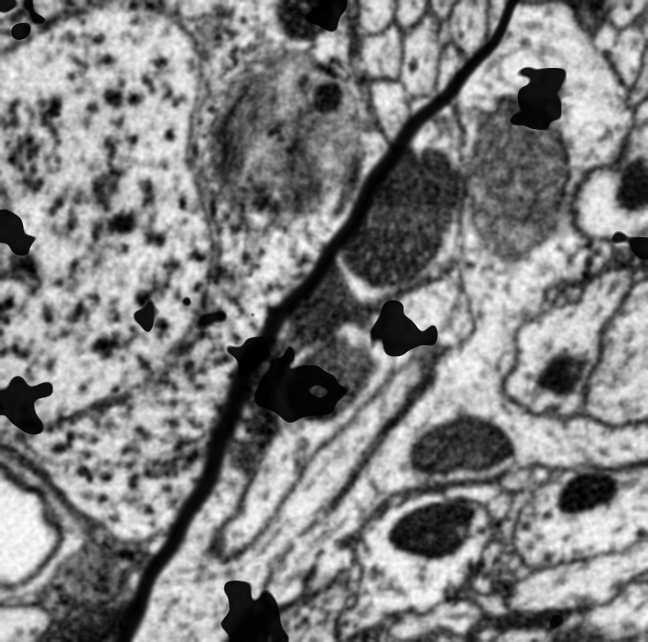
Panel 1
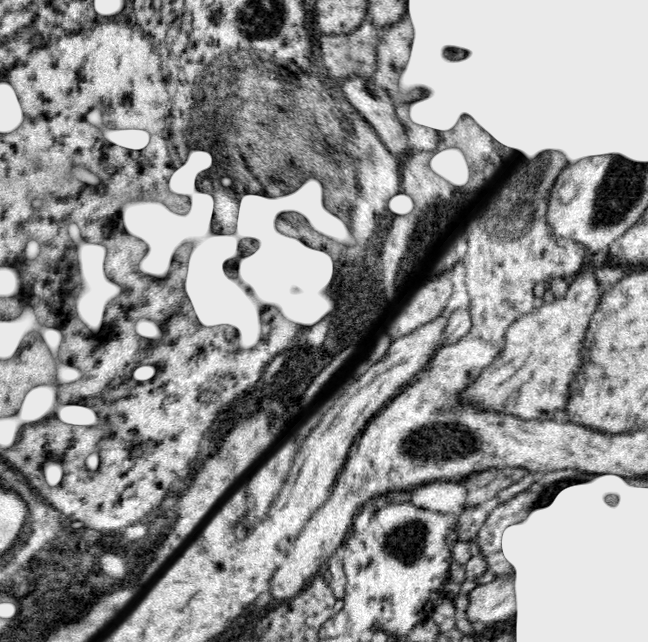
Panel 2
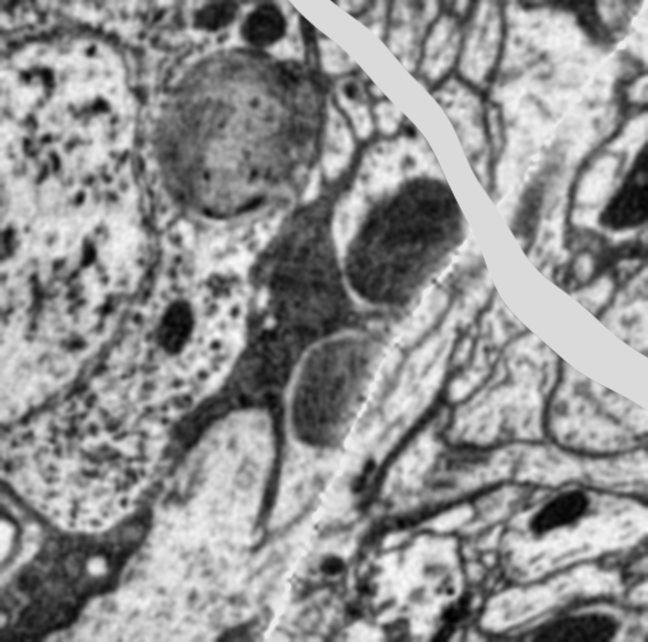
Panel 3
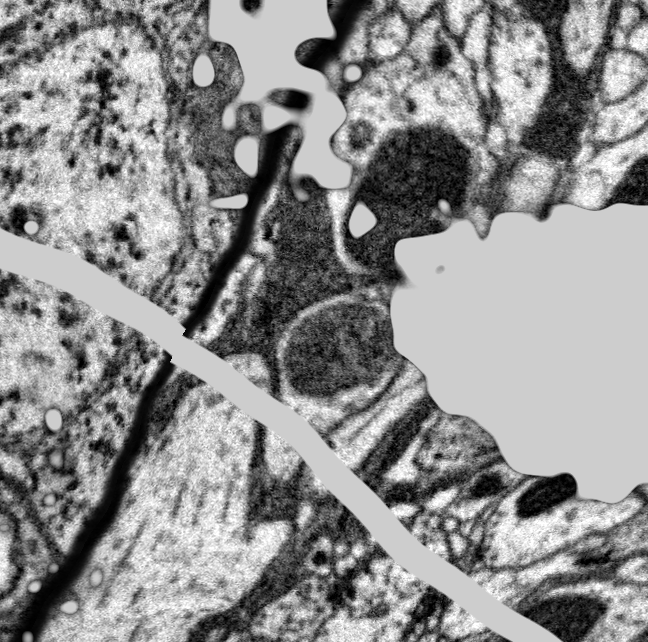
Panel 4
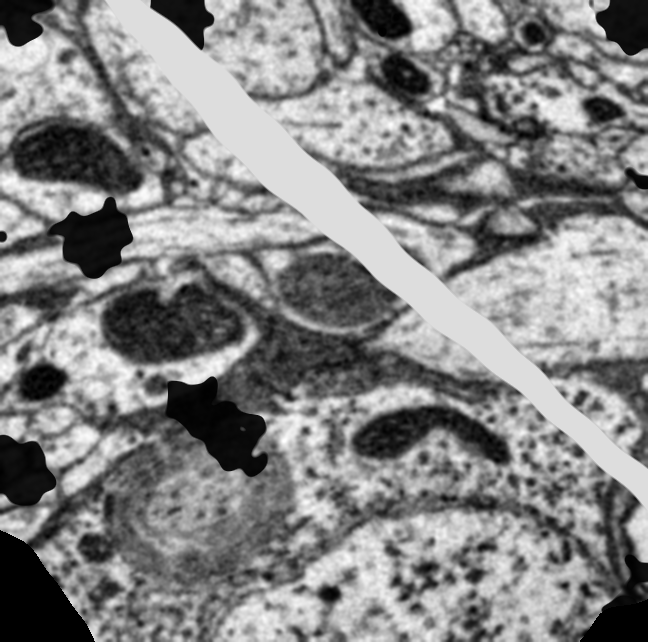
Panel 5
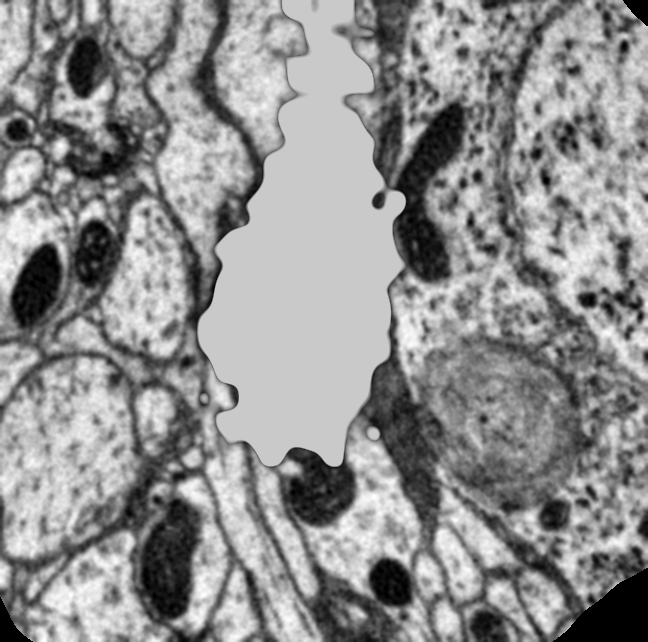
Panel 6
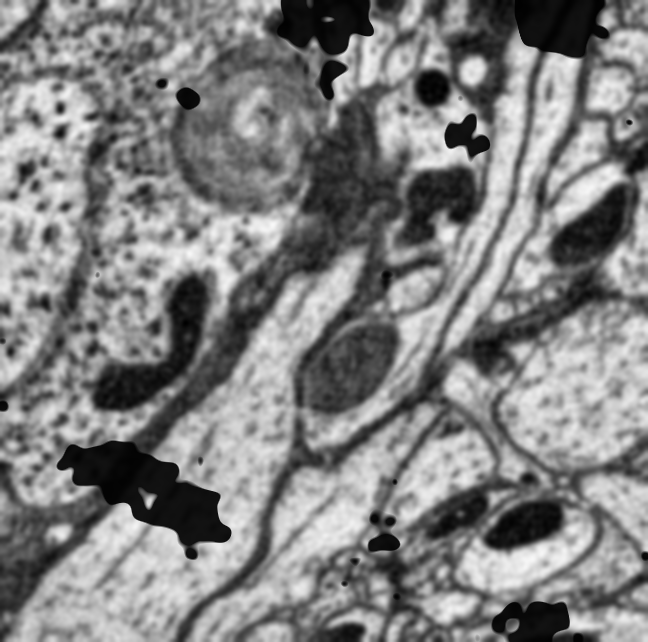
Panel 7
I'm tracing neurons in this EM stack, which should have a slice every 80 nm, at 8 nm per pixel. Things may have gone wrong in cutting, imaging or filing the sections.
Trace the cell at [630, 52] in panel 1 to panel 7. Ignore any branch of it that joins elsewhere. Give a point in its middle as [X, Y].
[610, 90]

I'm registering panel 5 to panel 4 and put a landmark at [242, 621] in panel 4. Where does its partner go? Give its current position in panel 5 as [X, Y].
[629, 195]

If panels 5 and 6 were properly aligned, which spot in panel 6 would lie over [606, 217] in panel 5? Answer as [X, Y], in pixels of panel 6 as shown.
[207, 74]

